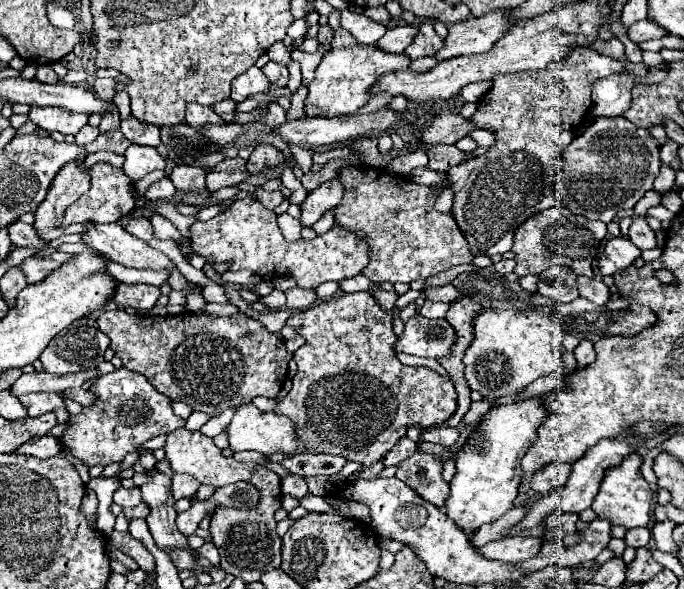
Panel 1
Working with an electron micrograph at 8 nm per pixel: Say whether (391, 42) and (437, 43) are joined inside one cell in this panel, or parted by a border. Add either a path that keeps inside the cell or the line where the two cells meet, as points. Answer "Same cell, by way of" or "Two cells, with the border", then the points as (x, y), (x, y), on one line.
Two cells, with the border (404, 53), (404, 51), (411, 45), (411, 42), (413, 42), (413, 40), (415, 39), (415, 36), (419, 33), (420, 29), (418, 24)

